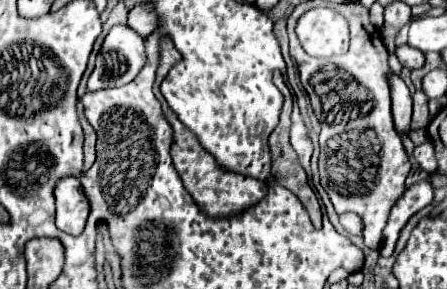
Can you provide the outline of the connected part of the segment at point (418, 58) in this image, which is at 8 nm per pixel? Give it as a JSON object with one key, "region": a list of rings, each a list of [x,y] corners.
{"region":[[[410,45],[396,47],[396,57],[408,69],[420,69],[424,65],[424,53],[420,49],[410,47]]]}

